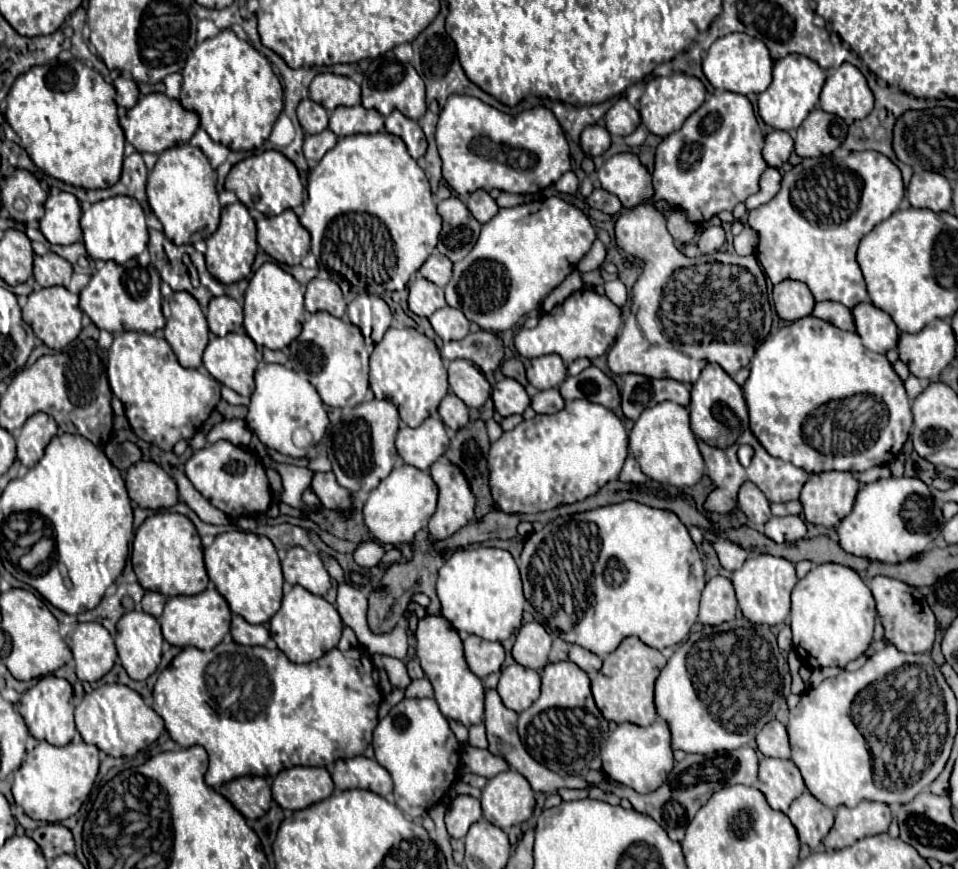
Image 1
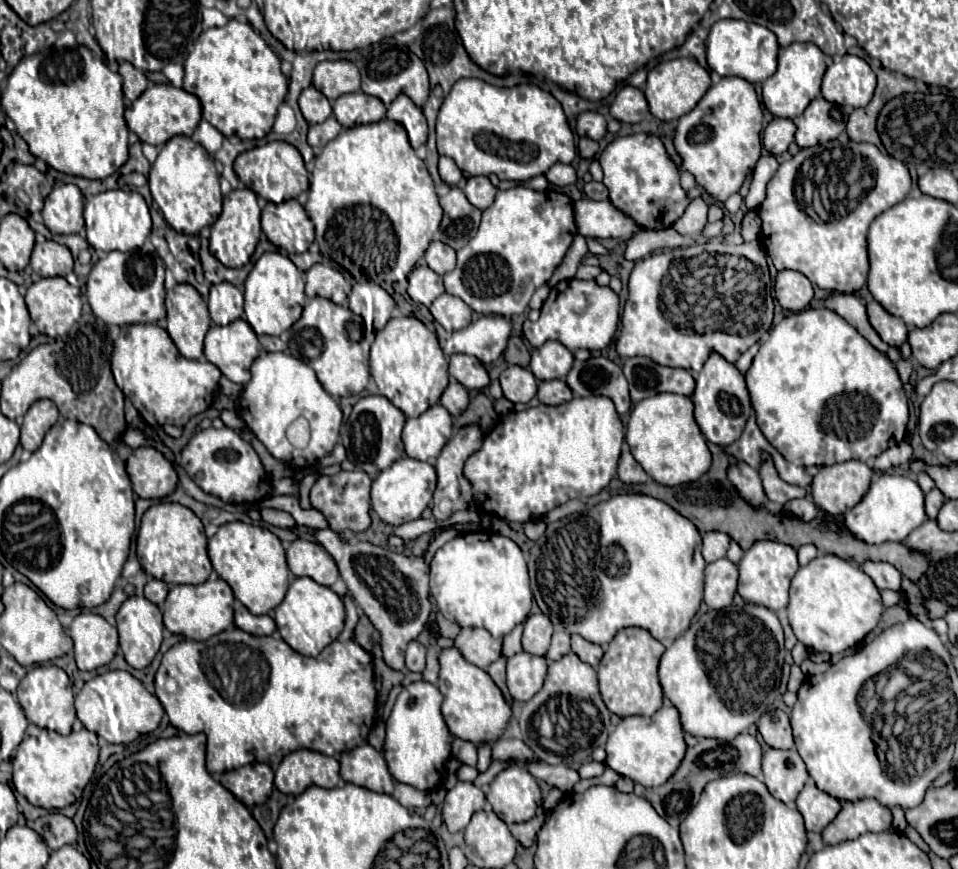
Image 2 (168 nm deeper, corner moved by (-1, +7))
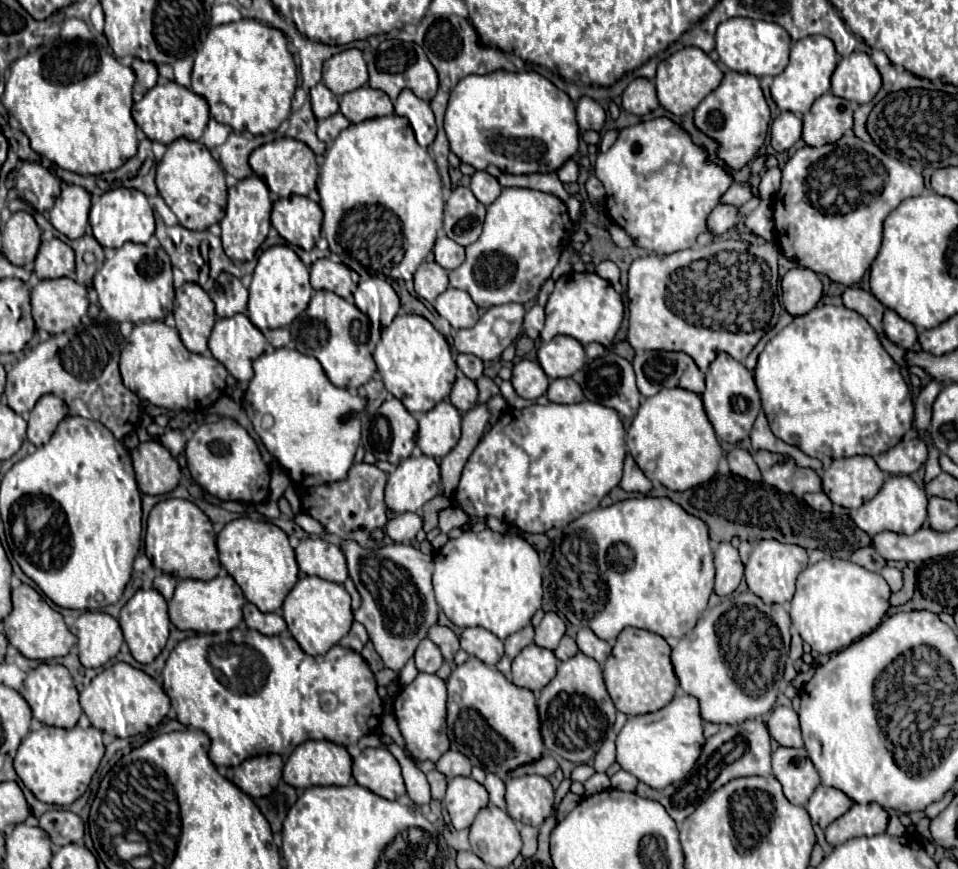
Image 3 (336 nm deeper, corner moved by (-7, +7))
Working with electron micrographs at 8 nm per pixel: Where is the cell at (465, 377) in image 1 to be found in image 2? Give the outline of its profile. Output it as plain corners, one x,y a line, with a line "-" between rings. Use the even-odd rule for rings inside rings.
454,354
450,358
448,372
452,378
456,378
468,390
480,392
490,384
490,376
488,376
486,368
482,366
482,362
468,354

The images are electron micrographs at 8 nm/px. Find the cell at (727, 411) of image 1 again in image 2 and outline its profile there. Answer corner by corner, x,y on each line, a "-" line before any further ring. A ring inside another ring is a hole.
716,352
710,354
702,372
696,378
696,390
692,394
692,402
694,402
696,424
700,426
706,440
714,442
718,446
728,446
734,440
738,440
738,436
742,434
744,424
752,412
744,376
736,370
734,364
726,362

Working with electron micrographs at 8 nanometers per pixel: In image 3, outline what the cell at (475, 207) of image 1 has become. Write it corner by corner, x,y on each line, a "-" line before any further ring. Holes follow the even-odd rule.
476,172
472,176
472,182
470,182
470,190
474,192
474,196
484,204
492,204
500,192
502,192
502,186
498,184
498,180
494,176
490,176
488,172

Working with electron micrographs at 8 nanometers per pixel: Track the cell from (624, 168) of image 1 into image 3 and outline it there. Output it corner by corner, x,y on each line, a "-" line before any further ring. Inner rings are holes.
666,116
622,128
618,140
610,146
610,150
598,154
594,172
606,188
604,204
608,218
628,232
636,248
654,252
658,256
668,256
696,246
696,238
708,230
706,220
710,212
734,182
726,166
712,162
708,150
694,144
692,136

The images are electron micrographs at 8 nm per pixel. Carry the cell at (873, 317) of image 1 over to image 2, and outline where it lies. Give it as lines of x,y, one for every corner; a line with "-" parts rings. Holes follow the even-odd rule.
868,300
866,302
866,310
868,310
868,320
870,320
872,328
878,332
878,336
888,346
898,348
902,342
906,342
908,328
906,328
906,324
900,318
888,314
876,300

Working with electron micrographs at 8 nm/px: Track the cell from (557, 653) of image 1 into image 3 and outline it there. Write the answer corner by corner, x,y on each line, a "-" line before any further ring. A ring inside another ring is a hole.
564,636
560,646
554,650
554,654
558,656
558,660
568,660
572,654
576,654
578,648
576,648
576,642
570,638
570,636

